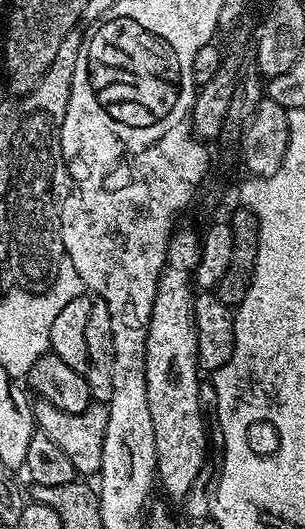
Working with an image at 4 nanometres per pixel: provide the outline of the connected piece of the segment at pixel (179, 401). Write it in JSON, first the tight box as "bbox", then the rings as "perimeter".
{"bbox":[145,230,207,505],"perimeter":[[[174,230],[169,239],[165,267],[157,286],[155,305],[151,309],[145,354],[147,409],[151,409],[151,425],[155,425],[155,475],[160,490],[161,487],[165,490],[164,498],[177,505],[184,504],[191,485],[195,485],[195,477],[199,477],[201,468],[207,463],[205,415],[201,412],[203,404],[199,397],[199,385],[203,379],[197,365],[197,334],[193,316],[195,272],[201,256],[201,241],[198,232],[181,230]]]}

